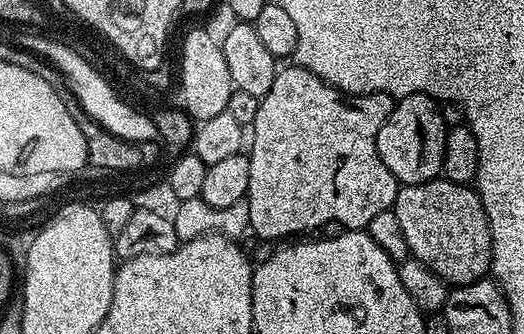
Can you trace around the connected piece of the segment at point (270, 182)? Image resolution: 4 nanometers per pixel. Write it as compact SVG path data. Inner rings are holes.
M297 66L279 67L272 90L259 99L252 125L254 137L248 140L250 169L245 201L250 215L249 231L262 240L278 240L281 236L318 228L329 220L339 220L346 230L362 230L376 214L391 211L400 185L392 170L384 166L376 150L376 138L395 103L395 97L383 92L348 96L308 70Z

